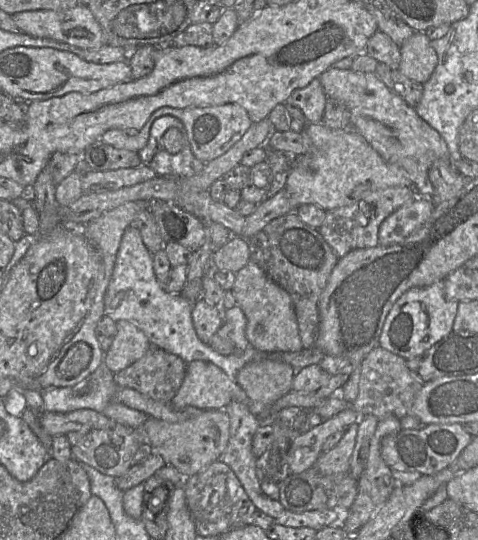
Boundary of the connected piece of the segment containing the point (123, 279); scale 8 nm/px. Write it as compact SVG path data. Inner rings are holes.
M130 225L123 234L114 271L104 296L104 315L115 322L119 320L133 322L145 333L151 346L173 353L187 364L196 360L211 362L232 379L236 379L240 369L257 359L279 359L295 370L299 370L309 365L319 364L326 356L316 348L290 353L267 354L261 353L253 347L243 352L234 352L223 356L197 336L192 321L194 303L184 298L180 293L169 293L160 286L154 272L153 255L144 245L139 229Z

